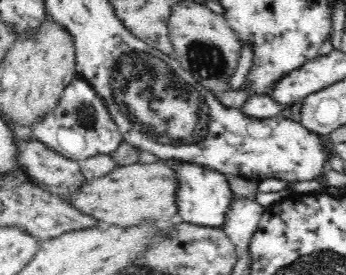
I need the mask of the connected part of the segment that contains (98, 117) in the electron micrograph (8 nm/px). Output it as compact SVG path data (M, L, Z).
M78 75L74 76L71 83L62 90L56 106L42 118L30 122L28 127L34 139L77 162L92 156L108 155L114 152L123 140L123 134L108 112L104 99L98 96L88 81Z

